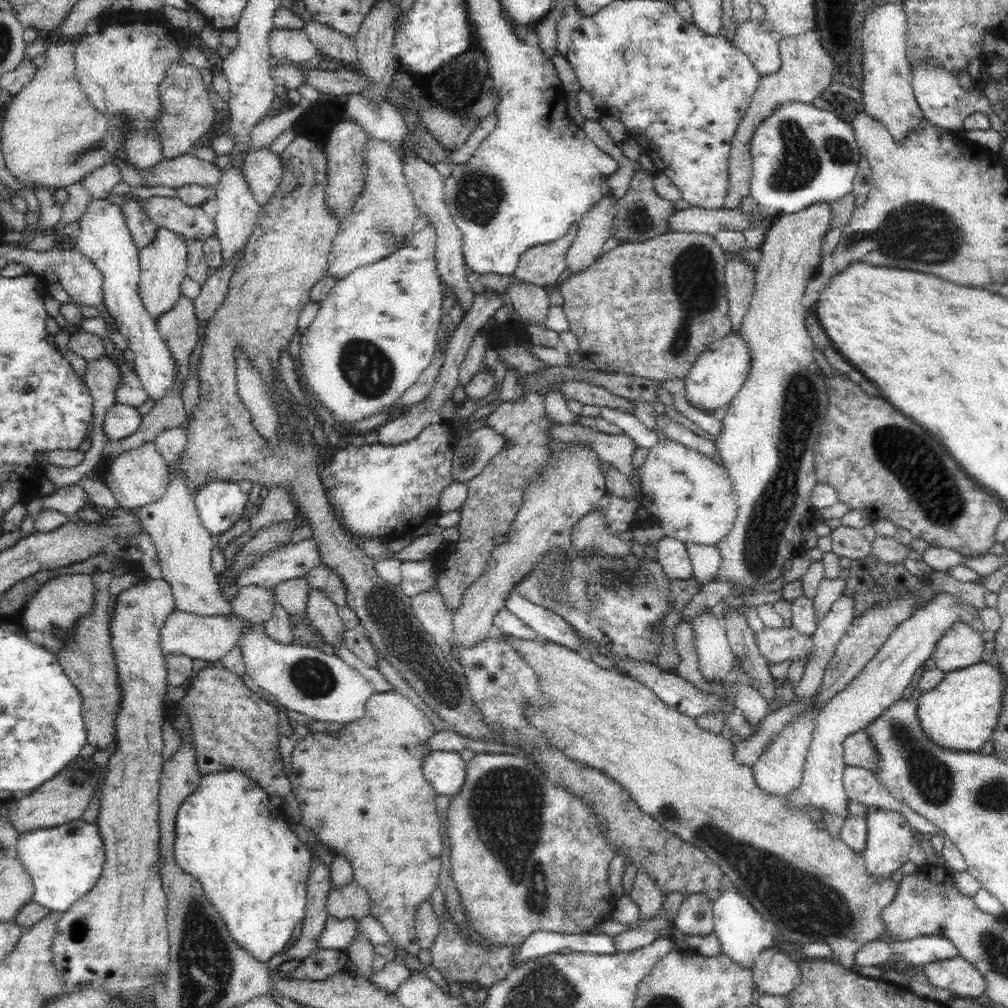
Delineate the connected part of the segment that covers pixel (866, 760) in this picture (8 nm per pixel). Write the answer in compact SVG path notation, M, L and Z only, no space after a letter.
M864 729L846 736L841 745L844 764L853 767L860 767L866 770L874 770L876 768L876 760L878 757L874 755L872 743L866 735Z

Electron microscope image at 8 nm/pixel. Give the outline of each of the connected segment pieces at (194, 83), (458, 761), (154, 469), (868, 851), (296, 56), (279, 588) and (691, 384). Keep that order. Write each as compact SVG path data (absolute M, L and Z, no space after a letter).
M186 62L170 64L166 68L158 93L160 98L161 145L166 159L192 153L195 142L206 132L216 118L217 110L210 102L209 92L204 84L201 69Z
M432 751L422 758L422 775L433 786L437 796L458 792L466 772L465 761L457 751Z
M144 444L120 458L109 468L111 477L110 491L116 498L116 503L122 508L135 509L151 505L164 497L169 483L169 472L163 457L157 452L155 444Z
M868 807L866 810L866 844L861 852L867 871L876 878L890 877L894 870L908 862L908 854L915 842L912 827L907 818L898 811L887 808Z
M272 29L269 35L269 49L274 58L287 58L294 64L312 60L319 54L319 50L303 30Z
M304 577L288 579L274 586L277 602L291 616L301 616L306 620L306 598L308 598L308 582Z
M735 330L709 344L684 378L683 398L701 410L719 411L723 407L726 408L742 388L752 368L749 348L750 346L742 338L740 331Z

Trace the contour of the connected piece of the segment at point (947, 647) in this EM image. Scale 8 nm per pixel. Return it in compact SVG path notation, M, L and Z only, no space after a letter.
M969 619L956 623L934 649L932 665L949 673L982 662L985 640L970 625Z

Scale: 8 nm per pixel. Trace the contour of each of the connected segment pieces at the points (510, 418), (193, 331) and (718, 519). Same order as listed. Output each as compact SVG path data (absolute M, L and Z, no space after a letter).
M536 391L525 392L516 400L503 401L484 419L484 423L498 432L505 444L502 451L488 462L483 472L467 482L468 498L460 510L460 519L456 524L460 532L456 552L438 560L439 577L436 588L447 608L454 612L462 604L462 597L471 583L486 572L493 550L498 546L494 539L497 536L507 536L522 508L526 490L544 474L554 450L549 443L556 440L550 432L560 426L547 417L545 395Z
M184 295L177 298L172 310L155 318L158 332L169 344L173 359L177 361L179 380L188 379L188 356L198 340L198 319L192 301Z
M661 436L659 442L650 449L642 473L643 482L637 484L635 488L635 493L639 493L638 496L634 496L632 500L623 500L606 493L607 495L596 506L596 509L603 509L603 512L607 514L607 529L612 534L618 535L618 532L626 532L638 525L638 521L634 521L634 510L637 507L648 510L650 522L662 528L666 536L675 538L684 544L692 542L698 545L715 546L732 530L737 519L738 500L736 500L728 472L717 459L712 459L693 448Z

